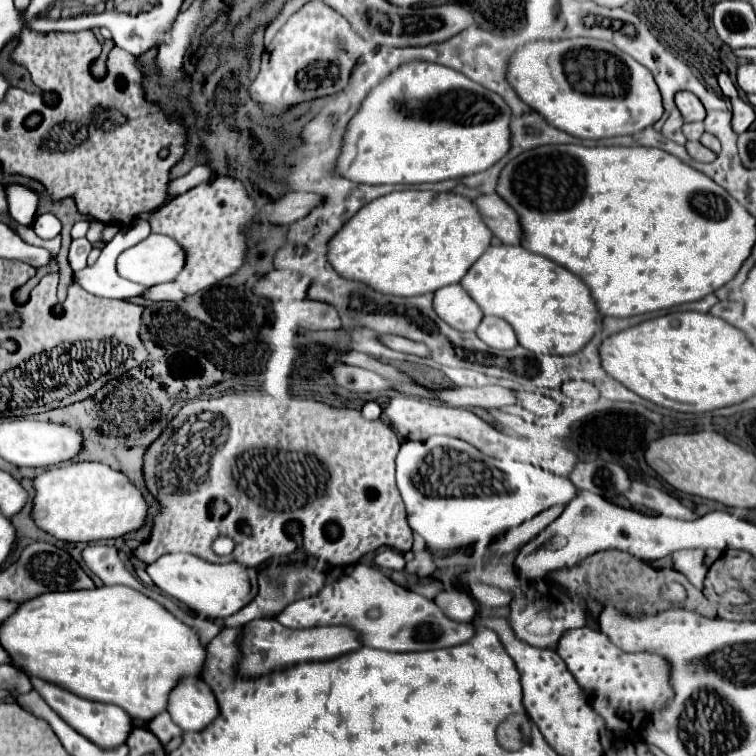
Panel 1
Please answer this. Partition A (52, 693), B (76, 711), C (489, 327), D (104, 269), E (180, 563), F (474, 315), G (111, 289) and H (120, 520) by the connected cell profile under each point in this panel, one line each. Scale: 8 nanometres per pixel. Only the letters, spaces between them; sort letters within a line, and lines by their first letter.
A B
C
D G
E
F
H

